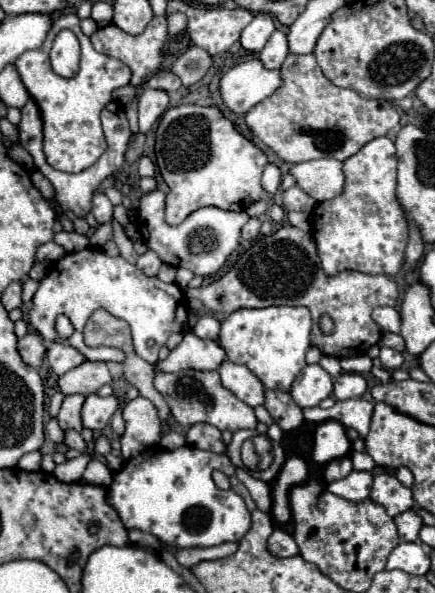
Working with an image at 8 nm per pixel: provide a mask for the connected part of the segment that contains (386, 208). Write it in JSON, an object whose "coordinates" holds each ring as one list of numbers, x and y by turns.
{"coordinates":[[387,136,371,140,357,154,343,162,343,194,317,204,311,214,317,254,327,274,359,270,367,274,397,274,403,264,407,244,407,220,395,196,397,158,395,144]]}

